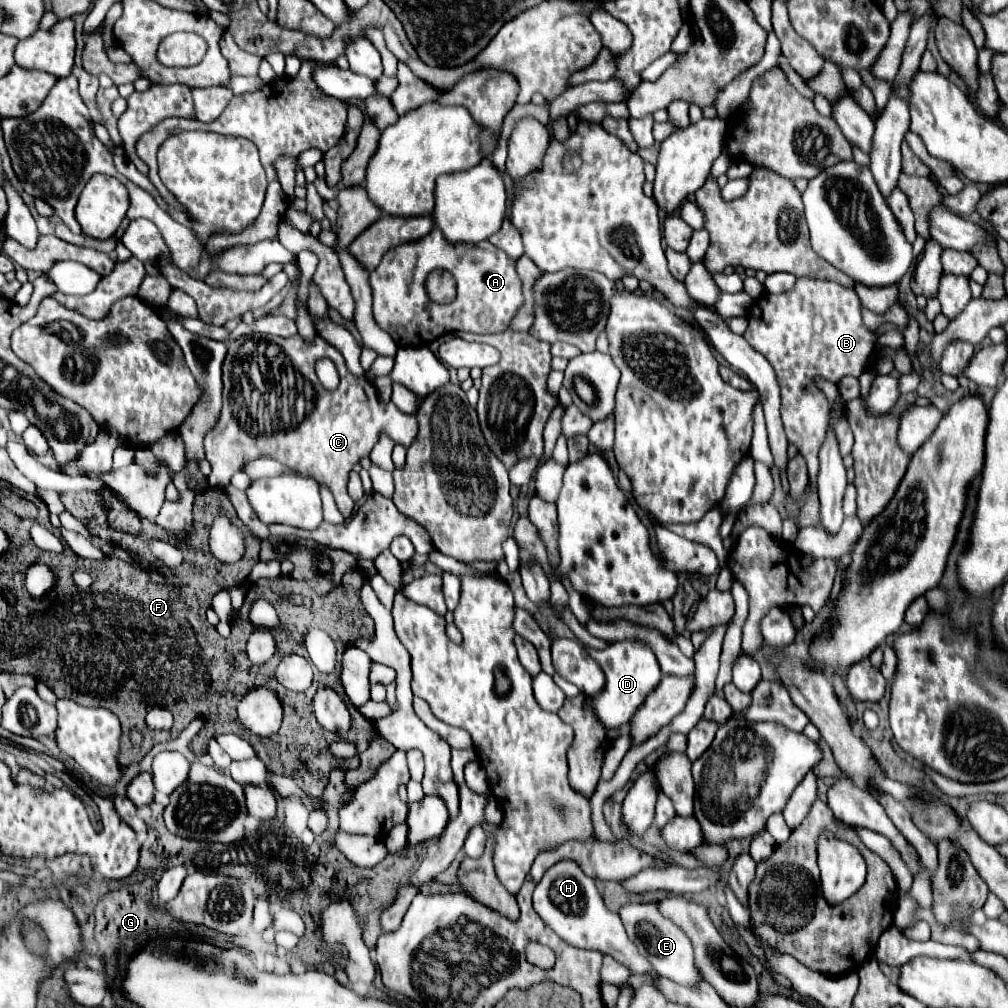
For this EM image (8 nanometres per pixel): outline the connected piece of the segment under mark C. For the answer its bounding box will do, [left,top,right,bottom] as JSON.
[205,333,417,517]

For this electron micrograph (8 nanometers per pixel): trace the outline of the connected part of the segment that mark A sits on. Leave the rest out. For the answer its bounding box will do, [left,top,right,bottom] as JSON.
[369,229,523,347]

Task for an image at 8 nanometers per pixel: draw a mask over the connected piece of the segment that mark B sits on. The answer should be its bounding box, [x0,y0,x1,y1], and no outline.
[743,279,877,529]

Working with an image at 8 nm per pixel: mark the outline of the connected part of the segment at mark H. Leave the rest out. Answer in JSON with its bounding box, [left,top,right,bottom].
[533,859,657,977]

